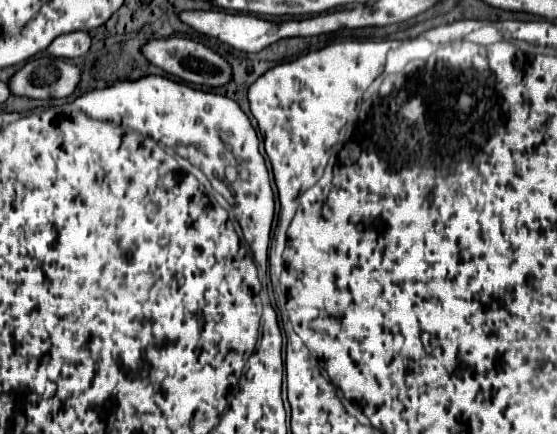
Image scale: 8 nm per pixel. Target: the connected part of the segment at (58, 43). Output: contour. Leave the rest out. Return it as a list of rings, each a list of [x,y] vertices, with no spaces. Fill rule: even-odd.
[[[71,32],[55,38],[47,48],[47,52],[57,58],[79,58],[87,54],[89,48],[91,48],[91,36],[87,32]]]

